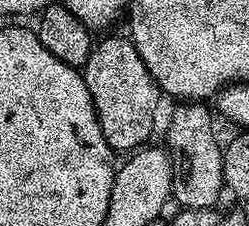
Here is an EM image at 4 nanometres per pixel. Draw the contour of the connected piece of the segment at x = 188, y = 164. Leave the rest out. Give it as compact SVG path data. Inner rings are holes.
M186 101L174 111L170 128L166 131L166 143L172 164L172 199L182 209L213 208L218 194L224 191L222 179L223 144L214 136L214 119L209 106L198 101Z

